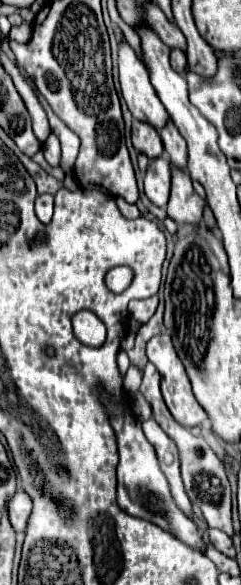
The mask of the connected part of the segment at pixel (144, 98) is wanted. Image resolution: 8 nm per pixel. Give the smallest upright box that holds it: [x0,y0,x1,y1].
[119,43,169,129]

